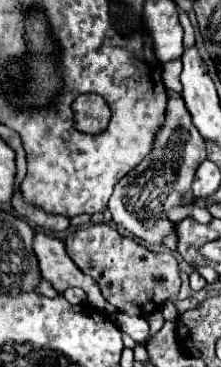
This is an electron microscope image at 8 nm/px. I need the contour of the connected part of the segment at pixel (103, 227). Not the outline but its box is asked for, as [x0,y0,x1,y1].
[66,223,180,317]

